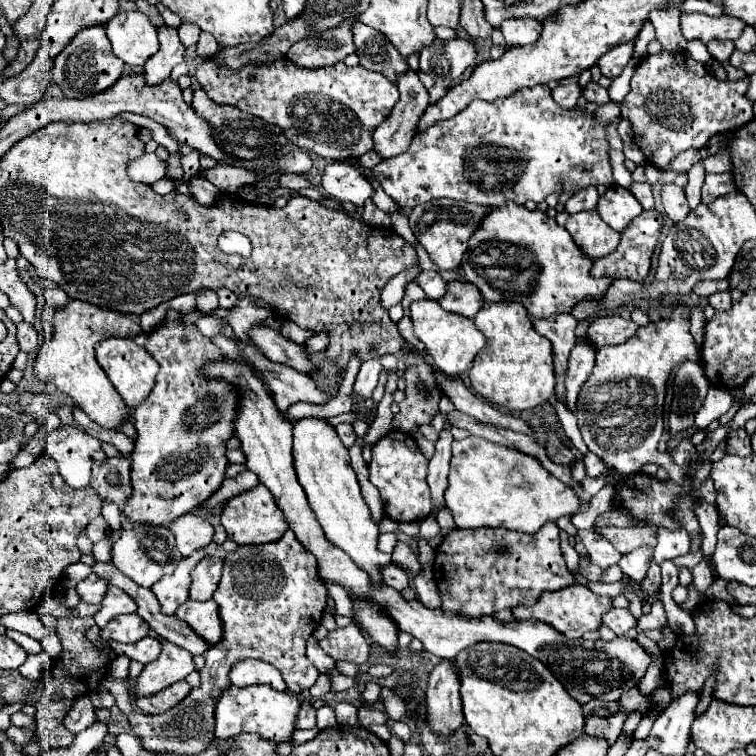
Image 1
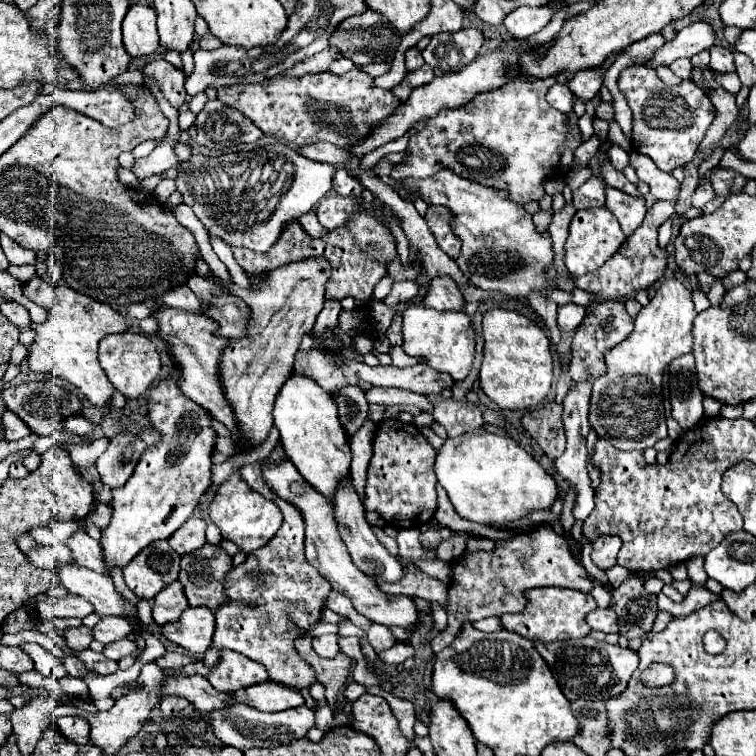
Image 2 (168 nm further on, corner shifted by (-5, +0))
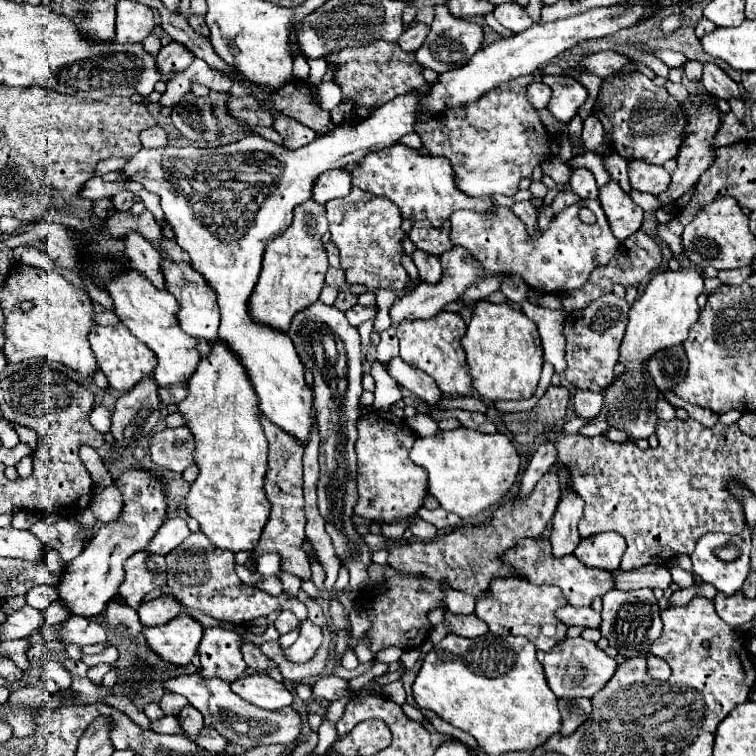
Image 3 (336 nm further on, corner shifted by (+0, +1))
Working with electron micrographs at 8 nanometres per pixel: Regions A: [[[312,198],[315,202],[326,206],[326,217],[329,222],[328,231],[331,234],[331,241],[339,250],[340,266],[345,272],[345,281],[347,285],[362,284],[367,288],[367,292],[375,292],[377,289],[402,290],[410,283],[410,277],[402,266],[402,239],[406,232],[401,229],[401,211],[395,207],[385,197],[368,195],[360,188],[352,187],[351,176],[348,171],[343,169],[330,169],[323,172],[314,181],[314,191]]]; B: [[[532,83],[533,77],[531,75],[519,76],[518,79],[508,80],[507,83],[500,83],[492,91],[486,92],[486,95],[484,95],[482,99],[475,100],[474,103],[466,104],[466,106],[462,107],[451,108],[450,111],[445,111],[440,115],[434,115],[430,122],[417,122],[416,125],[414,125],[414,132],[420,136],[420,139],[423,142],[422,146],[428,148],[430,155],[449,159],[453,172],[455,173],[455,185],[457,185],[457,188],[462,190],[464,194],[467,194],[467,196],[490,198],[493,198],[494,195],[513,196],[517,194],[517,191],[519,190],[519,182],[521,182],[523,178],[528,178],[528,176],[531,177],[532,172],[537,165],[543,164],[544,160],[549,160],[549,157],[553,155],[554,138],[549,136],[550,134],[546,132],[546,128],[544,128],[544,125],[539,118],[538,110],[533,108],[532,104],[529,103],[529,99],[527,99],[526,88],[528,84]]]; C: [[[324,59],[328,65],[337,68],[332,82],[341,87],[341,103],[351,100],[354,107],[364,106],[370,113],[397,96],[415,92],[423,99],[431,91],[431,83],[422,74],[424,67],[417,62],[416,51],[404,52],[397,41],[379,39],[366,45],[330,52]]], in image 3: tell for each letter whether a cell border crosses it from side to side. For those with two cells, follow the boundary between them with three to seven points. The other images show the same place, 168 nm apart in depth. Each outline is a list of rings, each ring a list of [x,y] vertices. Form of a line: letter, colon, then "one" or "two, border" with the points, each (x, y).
A: two, border (352, 187), (342, 197), (334, 197), (323, 204)
B: one
C: one

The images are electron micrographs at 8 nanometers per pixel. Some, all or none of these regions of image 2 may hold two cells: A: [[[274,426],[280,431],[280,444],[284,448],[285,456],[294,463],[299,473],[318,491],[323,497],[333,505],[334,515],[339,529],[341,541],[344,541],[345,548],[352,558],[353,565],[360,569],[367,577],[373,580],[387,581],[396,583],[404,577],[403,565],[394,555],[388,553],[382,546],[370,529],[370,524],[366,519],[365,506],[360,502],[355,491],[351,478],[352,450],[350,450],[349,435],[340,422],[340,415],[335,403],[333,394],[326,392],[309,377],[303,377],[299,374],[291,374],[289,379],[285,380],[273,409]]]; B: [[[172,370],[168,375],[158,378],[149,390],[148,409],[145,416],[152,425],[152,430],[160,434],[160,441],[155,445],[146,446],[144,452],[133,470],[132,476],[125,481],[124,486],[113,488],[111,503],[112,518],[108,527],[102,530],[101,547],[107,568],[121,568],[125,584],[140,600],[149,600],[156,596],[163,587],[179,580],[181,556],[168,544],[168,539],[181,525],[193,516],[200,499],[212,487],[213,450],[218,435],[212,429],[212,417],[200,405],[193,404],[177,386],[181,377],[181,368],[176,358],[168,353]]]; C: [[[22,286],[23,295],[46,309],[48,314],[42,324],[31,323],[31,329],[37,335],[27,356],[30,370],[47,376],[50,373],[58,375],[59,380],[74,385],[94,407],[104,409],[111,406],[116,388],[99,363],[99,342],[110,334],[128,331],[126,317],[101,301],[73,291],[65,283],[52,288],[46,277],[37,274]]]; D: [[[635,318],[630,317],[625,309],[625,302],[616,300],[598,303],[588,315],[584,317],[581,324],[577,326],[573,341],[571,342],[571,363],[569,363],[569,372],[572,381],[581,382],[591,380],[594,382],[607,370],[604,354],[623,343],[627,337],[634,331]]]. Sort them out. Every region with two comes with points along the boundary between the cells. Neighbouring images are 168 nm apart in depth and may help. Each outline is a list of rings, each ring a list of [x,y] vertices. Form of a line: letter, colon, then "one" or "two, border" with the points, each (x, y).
A: two, border (349, 479), (345, 479), (335, 490), (333, 506)
B: two, border (167, 539), (154, 540), (142, 548), (121, 568)
C: one
D: one

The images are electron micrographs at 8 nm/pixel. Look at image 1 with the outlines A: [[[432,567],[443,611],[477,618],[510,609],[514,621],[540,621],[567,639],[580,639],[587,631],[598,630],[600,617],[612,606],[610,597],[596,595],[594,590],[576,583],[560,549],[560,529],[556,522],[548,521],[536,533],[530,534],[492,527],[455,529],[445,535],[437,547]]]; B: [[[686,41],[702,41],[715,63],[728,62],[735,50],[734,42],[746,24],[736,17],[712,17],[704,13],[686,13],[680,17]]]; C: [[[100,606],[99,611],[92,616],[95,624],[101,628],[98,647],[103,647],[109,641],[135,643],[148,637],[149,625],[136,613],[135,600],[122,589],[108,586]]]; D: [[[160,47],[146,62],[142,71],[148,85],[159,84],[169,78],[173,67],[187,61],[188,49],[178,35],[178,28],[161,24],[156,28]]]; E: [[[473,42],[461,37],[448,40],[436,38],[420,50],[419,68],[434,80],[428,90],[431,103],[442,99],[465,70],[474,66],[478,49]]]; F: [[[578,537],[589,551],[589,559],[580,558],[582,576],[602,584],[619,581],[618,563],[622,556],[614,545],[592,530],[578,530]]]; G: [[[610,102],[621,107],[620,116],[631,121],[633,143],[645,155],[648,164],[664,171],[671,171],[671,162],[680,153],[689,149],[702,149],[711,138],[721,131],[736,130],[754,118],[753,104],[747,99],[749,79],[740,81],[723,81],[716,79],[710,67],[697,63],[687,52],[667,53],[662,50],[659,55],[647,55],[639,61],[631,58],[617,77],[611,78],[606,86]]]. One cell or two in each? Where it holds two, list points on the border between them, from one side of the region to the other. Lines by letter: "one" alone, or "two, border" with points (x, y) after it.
A: two, border (575, 583), (556, 590), (544, 591), (531, 604), (520, 604), (510, 609)
B: two, border (733, 42), (729, 39), (714, 39), (705, 45)
C: two, border (135, 612), (115, 616), (101, 628)
D: one
E: one
F: two, border (589, 559), (592, 563), (603, 568), (611, 564), (617, 564)
G: two, border (640, 61), (634, 67), (630, 76), (628, 92), (620, 105)

